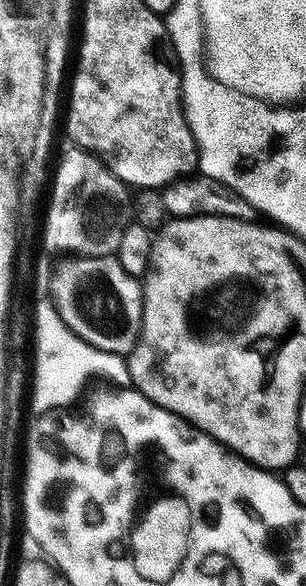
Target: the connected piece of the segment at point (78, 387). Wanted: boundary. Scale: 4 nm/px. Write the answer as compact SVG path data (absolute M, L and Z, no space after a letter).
M45 299L37 305L37 318L35 316L31 321L31 345L33 341L33 379L31 375L31 389L33 385L33 405L41 411L61 411L64 405L69 405L85 389L85 384L92 377L102 377L105 381L110 381L110 386L125 387L130 384L129 367L126 358L119 353L108 353L91 343L87 343L67 323L63 321L57 310L57 306L52 300Z

